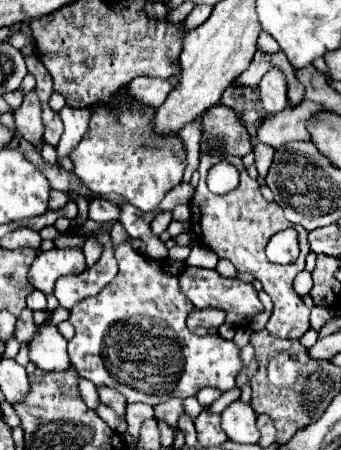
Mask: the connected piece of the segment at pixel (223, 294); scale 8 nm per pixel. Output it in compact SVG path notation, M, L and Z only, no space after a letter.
M186 268L178 276L180 292L196 306L196 308L218 308L226 312L226 322L228 324L238 324L246 326L252 322L252 318L264 310L262 302L258 300L258 292L254 290L252 284L242 282L238 278L224 278L216 270L204 270L204 268Z

